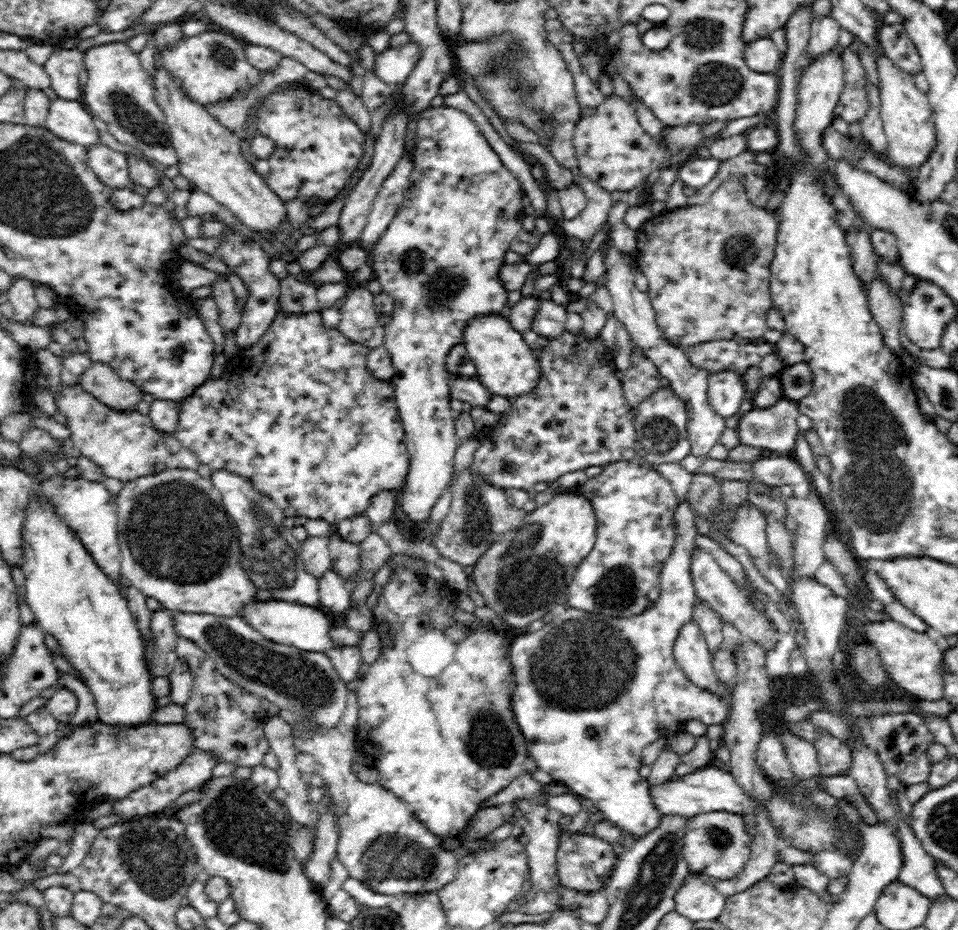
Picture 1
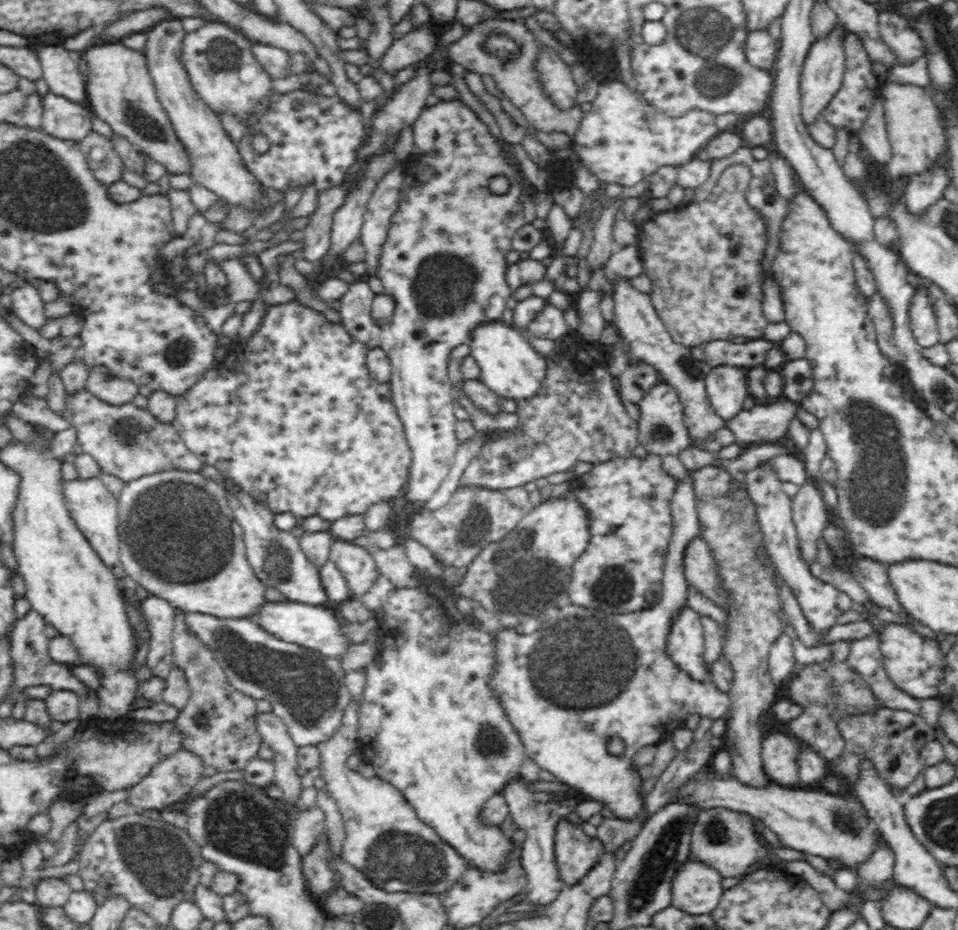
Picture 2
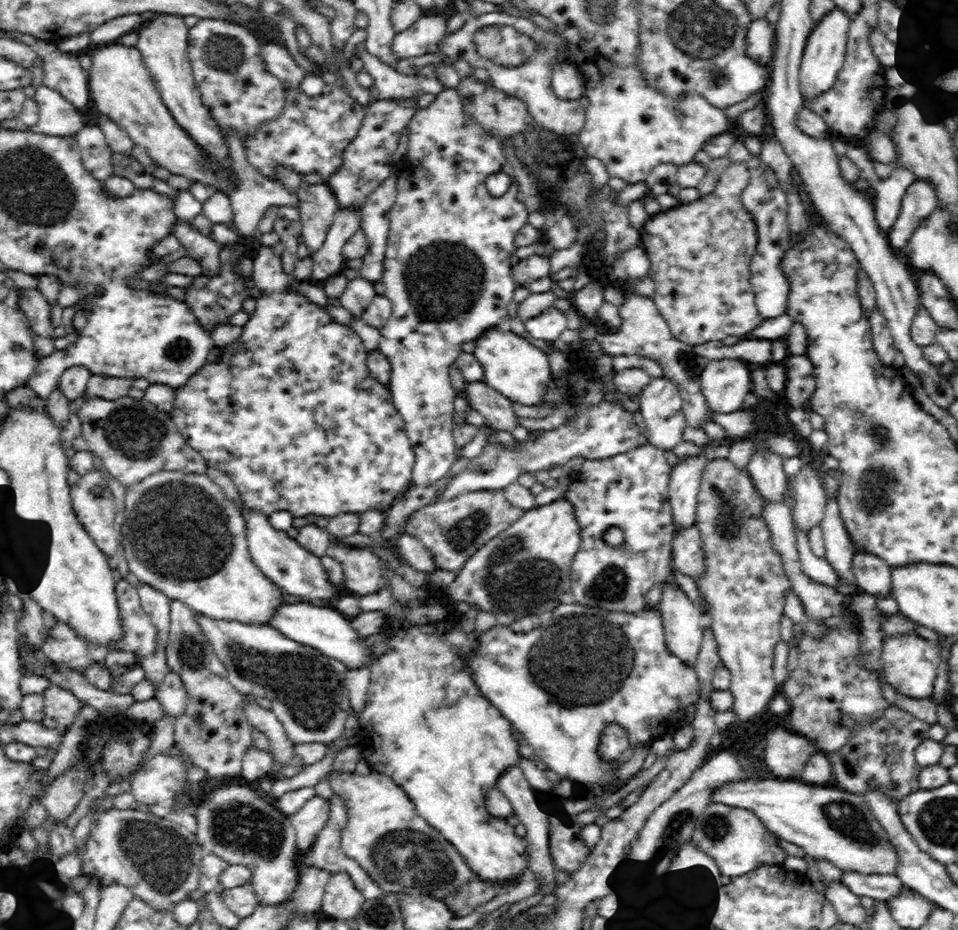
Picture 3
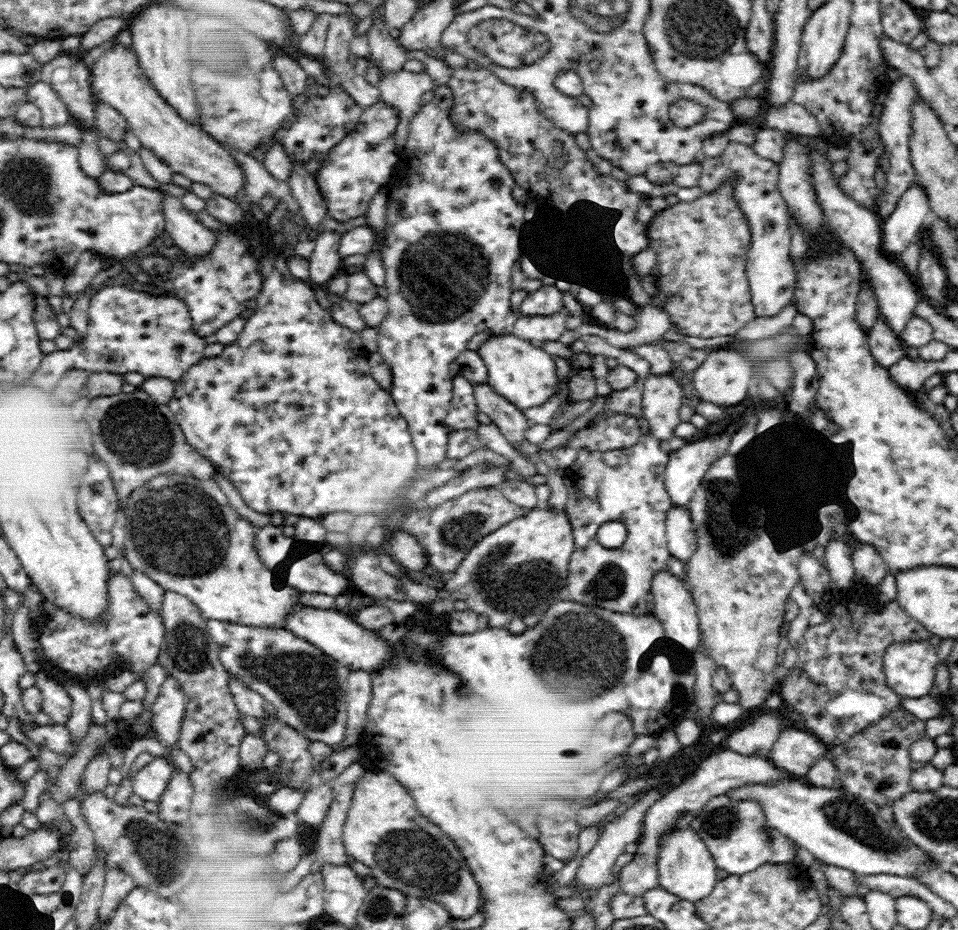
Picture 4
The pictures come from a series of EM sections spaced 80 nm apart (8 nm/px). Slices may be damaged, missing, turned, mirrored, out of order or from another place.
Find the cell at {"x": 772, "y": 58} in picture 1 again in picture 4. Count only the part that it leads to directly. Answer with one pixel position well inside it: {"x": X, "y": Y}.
{"x": 760, "y": 34}

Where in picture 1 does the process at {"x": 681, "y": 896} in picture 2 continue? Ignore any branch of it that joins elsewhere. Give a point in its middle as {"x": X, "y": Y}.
{"x": 697, "y": 898}

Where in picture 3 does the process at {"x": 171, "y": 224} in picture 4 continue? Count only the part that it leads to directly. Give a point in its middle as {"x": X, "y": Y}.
{"x": 205, "y": 250}

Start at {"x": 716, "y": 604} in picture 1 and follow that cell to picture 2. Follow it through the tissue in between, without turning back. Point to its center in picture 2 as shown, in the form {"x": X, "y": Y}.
{"x": 698, "y": 565}

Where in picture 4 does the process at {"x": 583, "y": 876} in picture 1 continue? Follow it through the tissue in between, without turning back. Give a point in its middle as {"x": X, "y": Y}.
{"x": 558, "y": 831}

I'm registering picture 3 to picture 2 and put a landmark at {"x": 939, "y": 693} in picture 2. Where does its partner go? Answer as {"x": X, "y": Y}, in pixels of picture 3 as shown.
{"x": 939, "y": 693}

